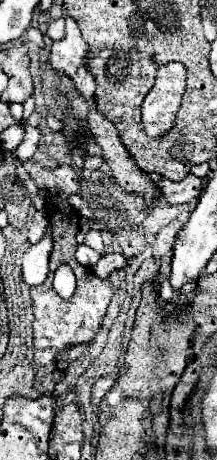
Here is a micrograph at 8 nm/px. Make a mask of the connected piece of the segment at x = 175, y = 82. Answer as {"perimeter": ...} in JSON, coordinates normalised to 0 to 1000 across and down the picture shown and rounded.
{"perimeter":[[[751,139],[724,148],[724,174],[659,217],[659,274],[696,300],[760,291],[806,270],[806,248],[834,230],[862,152],[843,139]]]}

